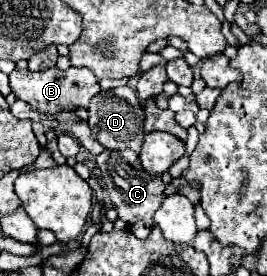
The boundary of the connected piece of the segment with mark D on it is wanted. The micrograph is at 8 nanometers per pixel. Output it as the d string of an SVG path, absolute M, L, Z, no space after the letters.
M124 86L124 98L116 98L112 94L100 92L96 98L92 98L88 108L88 126L96 140L108 148L108 150L124 150L130 148L138 152L142 148L144 140L144 110L142 102L136 96L136 92L128 86Z

